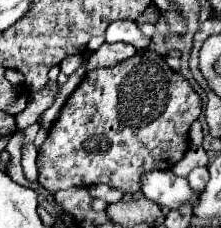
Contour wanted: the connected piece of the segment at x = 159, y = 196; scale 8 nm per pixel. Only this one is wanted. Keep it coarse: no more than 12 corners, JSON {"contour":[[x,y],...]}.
{"contour":[[167,171],[143,175],[143,195],[159,207],[199,203],[185,177]]}

